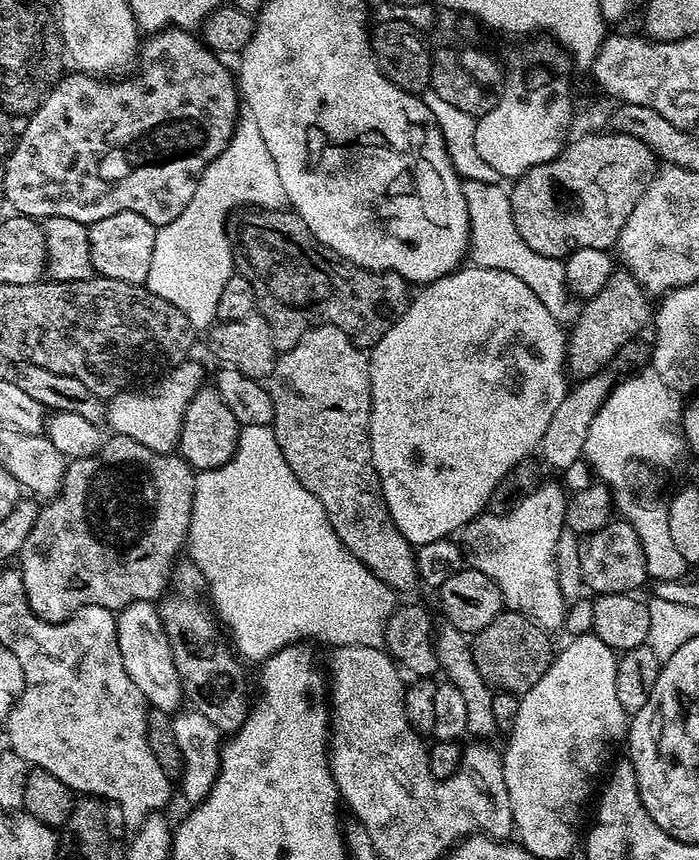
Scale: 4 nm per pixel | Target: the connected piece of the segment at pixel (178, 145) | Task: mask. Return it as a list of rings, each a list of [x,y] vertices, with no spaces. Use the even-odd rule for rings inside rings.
[[[161,28],[159,32],[153,32],[143,37],[142,43],[138,48],[138,69],[140,73],[137,76],[129,75],[127,78],[101,78],[98,76],[89,76],[88,73],[79,70],[72,70],[72,73],[61,75],[60,79],[52,85],[51,90],[45,95],[43,102],[37,106],[36,111],[31,113],[27,117],[24,129],[19,129],[18,139],[13,143],[6,159],[3,161],[4,164],[4,196],[12,203],[11,211],[21,216],[31,216],[33,218],[47,218],[49,216],[61,216],[62,218],[74,218],[74,222],[82,222],[91,226],[94,222],[102,222],[102,218],[110,218],[110,214],[122,214],[123,212],[133,212],[134,214],[142,214],[142,218],[146,218],[150,223],[154,225],[169,224],[174,222],[174,218],[178,218],[178,214],[182,214],[182,210],[186,210],[186,206],[190,202],[190,198],[194,198],[196,193],[196,183],[200,181],[200,175],[206,170],[206,166],[210,166],[210,162],[214,158],[218,158],[218,154],[222,152],[232,141],[232,135],[236,133],[236,122],[242,111],[242,101],[240,93],[238,91],[238,80],[232,72],[223,64],[221,57],[217,53],[213,52],[207,44],[204,43],[203,39],[199,35],[193,34],[191,31],[183,28]]]

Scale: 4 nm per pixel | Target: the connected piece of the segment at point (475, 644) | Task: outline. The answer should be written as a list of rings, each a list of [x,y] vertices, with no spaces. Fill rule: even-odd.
[[[502,611],[496,615],[494,622],[490,622],[490,626],[475,633],[471,641],[474,666],[478,666],[478,674],[482,674],[493,689],[523,694],[530,691],[534,682],[538,682],[552,664],[554,647],[548,640],[551,640],[549,633],[522,614]]]

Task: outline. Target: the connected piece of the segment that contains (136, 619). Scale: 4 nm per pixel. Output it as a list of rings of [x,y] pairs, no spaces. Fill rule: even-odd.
[[[153,601],[134,602],[130,606],[119,609],[116,616],[116,637],[118,650],[122,650],[122,666],[126,666],[126,674],[130,674],[130,682],[142,690],[145,701],[155,711],[175,713],[182,704],[180,679],[174,666],[172,651],[160,621],[159,607]]]

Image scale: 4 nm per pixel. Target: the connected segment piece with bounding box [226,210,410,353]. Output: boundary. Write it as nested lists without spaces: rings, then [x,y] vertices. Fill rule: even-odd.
[[[248,210],[245,212],[248,212],[245,216],[240,216],[241,214],[233,215],[226,225],[228,243],[232,245],[232,262],[235,271],[245,276],[253,286],[256,295],[256,308],[259,315],[264,316],[270,326],[270,338],[274,342],[277,353],[289,352],[298,342],[298,338],[302,338],[302,334],[306,334],[310,329],[323,324],[338,326],[338,330],[345,332],[356,343],[356,347],[370,350],[380,341],[382,334],[386,334],[386,330],[390,330],[390,326],[394,322],[398,322],[398,318],[402,318],[402,314],[408,309],[410,303],[408,288],[410,289],[410,284],[409,281],[403,280],[397,272],[373,272],[370,268],[359,268],[356,264],[349,264],[337,252],[330,250],[322,242],[318,242],[318,238],[314,238],[314,234],[310,234],[306,222],[302,222],[302,218],[291,210]]]

